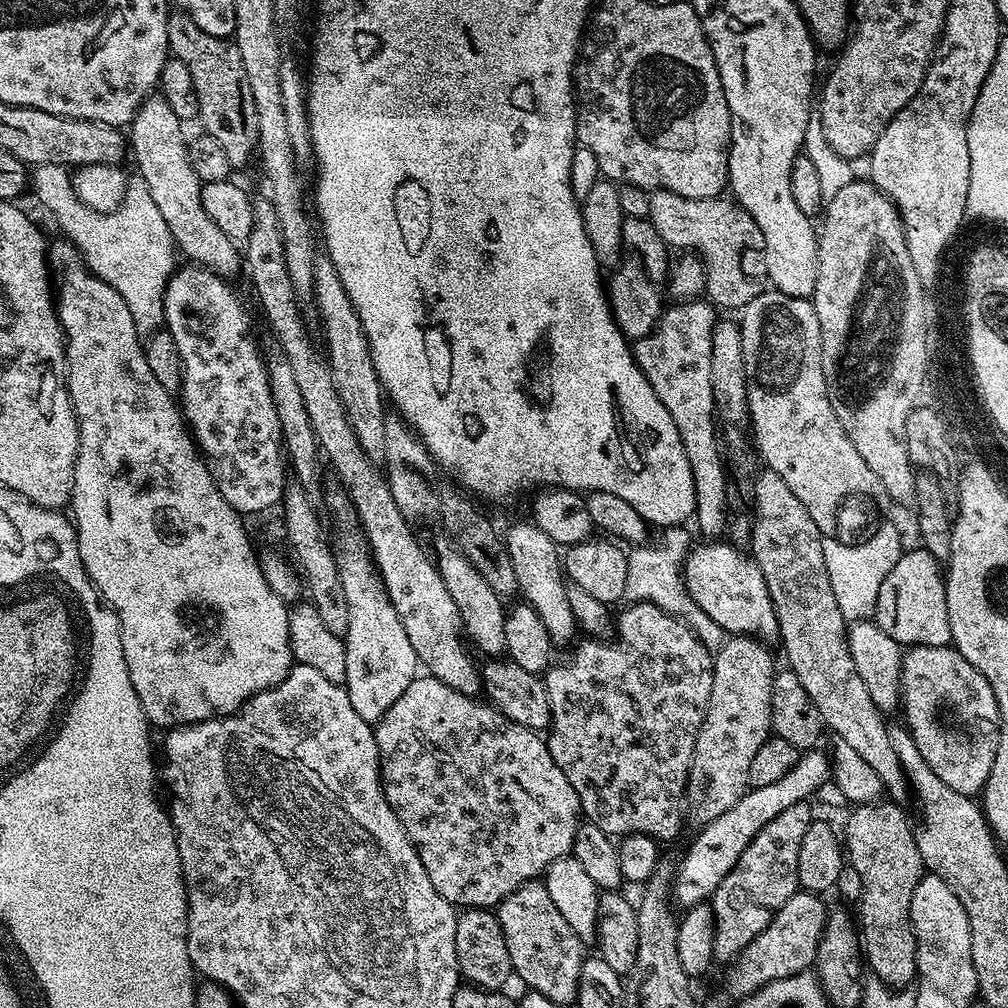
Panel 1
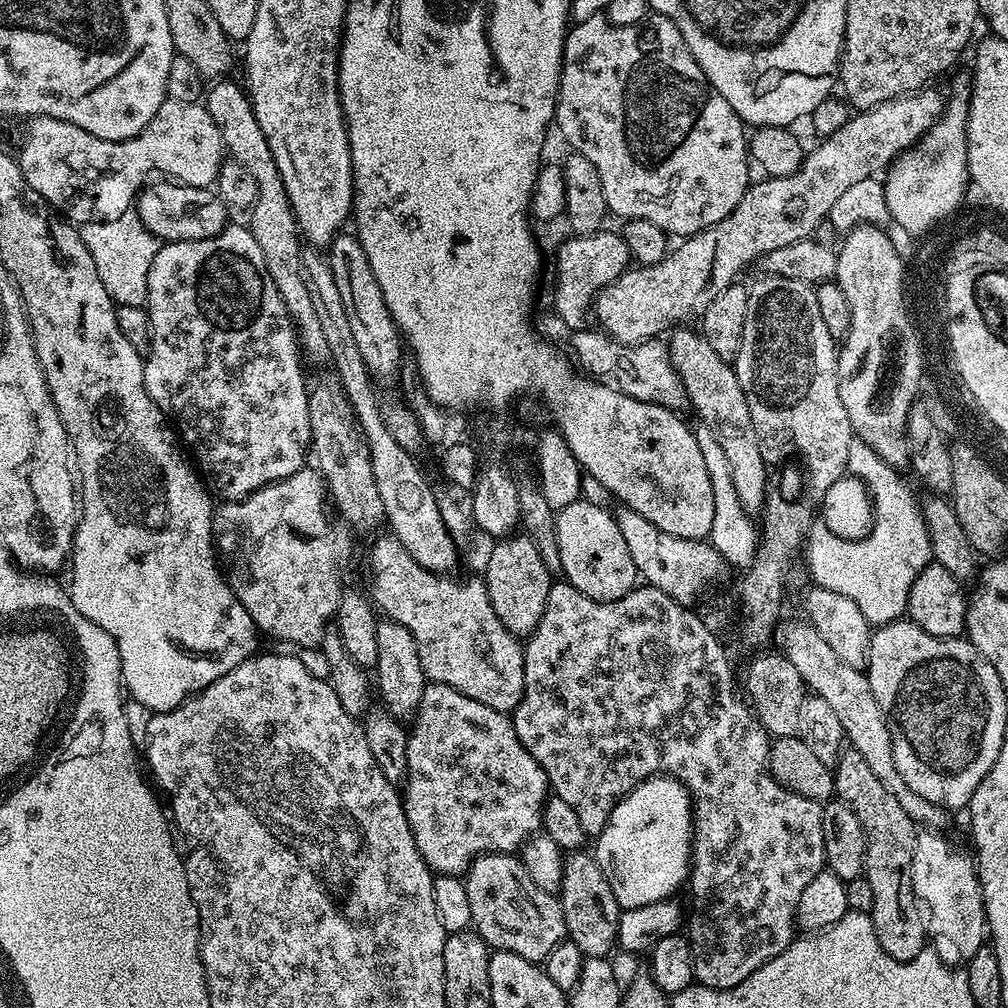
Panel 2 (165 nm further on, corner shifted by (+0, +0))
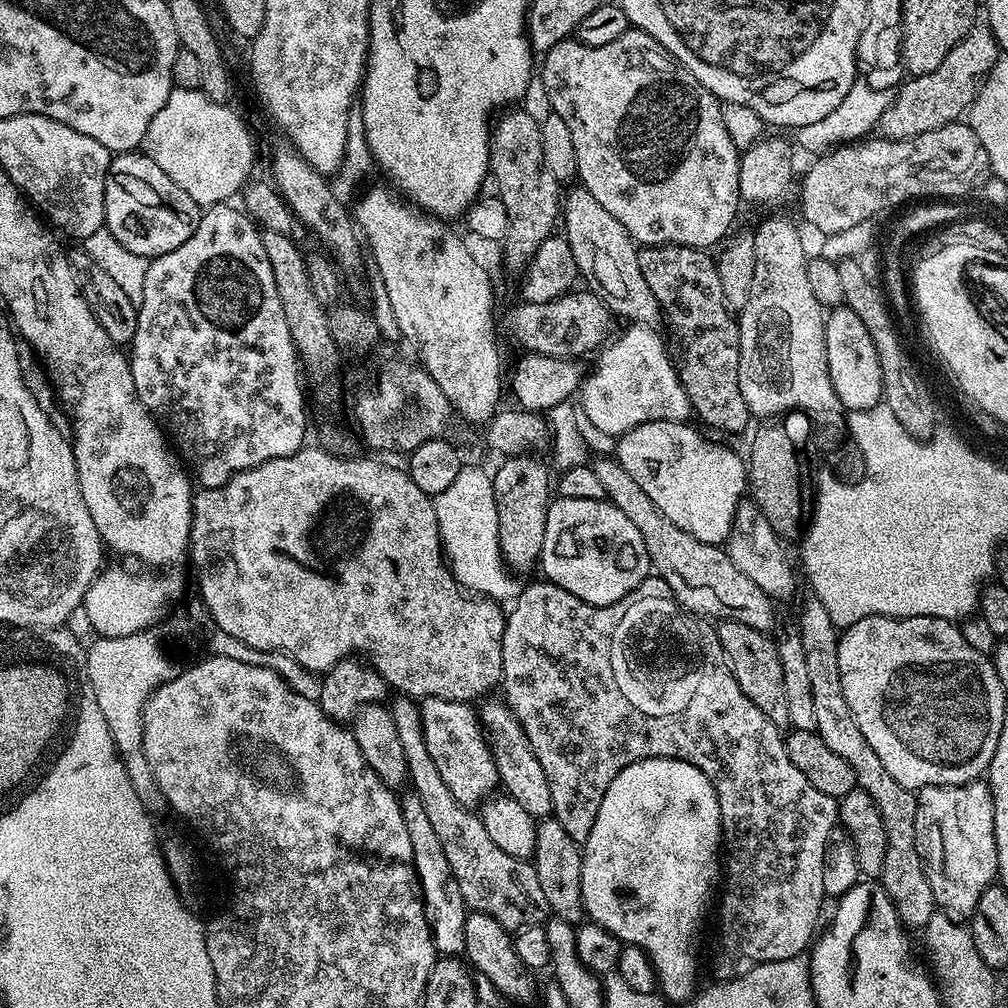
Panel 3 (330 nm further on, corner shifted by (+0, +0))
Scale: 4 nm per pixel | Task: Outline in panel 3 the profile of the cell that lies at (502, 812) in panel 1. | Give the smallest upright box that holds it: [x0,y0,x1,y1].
[419,698,500,809]

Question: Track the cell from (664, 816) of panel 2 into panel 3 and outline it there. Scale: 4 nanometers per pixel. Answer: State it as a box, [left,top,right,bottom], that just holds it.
[582,756,721,1002]

